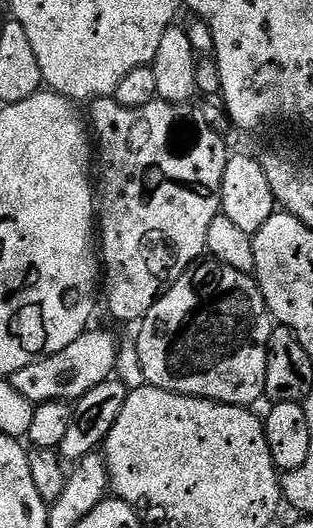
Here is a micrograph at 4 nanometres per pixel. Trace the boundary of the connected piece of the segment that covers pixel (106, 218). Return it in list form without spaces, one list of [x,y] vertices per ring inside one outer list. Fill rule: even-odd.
[[[101,97],[99,101],[89,106],[88,125],[92,130],[93,140],[96,142],[96,217],[100,222],[100,261],[104,266],[104,301],[106,297],[106,305],[118,323],[141,321],[146,316],[146,312],[157,303],[159,297],[185,275],[187,269],[203,260],[207,252],[208,227],[212,227],[212,219],[219,217],[222,212],[222,184],[224,183],[224,167],[228,160],[226,141],[210,126],[209,119],[192,106],[193,104],[190,103],[155,99],[144,107],[133,109],[124,107],[113,97]]]

